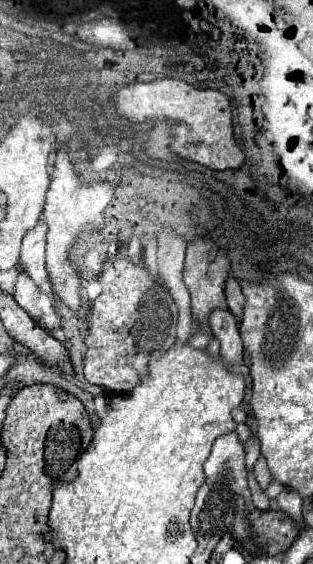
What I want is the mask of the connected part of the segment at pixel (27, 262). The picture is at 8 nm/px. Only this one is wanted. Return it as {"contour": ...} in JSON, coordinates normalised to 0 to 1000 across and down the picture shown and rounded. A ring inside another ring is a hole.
{"contour":[[[125,392],[118,402],[99,413],[86,413],[86,420],[73,424],[61,452],[67,480],[86,484],[99,498],[131,512],[157,512],[144,484],[144,417],[150,417],[150,399]]]}

